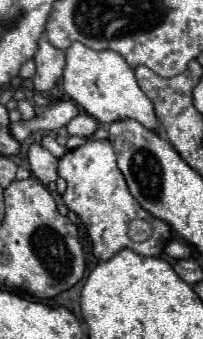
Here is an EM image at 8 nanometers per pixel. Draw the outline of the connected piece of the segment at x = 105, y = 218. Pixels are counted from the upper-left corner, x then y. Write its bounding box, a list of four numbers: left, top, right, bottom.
[58,138,172,260]

